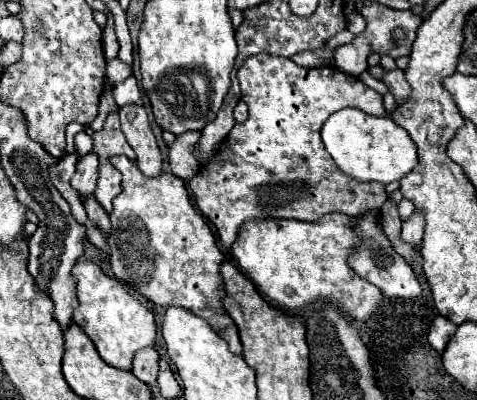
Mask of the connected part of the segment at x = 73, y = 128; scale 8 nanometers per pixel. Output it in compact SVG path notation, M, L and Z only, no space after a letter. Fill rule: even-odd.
M77 122L70 123L66 128L67 153L71 153L75 149L74 137L77 133L84 131L85 126Z

